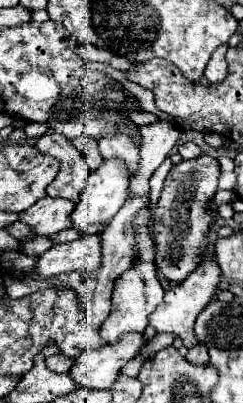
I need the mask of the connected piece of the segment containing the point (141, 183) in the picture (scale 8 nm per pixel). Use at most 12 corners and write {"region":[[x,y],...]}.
{"region":[[171,121],[143,125],[141,165],[129,197],[149,195],[149,177],[181,137]]}

